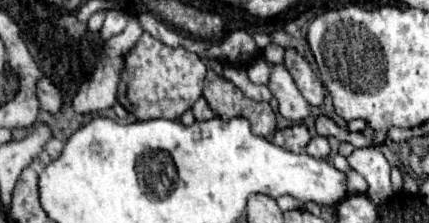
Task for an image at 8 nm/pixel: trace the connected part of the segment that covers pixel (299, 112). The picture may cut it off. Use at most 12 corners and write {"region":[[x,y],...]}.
{"region":[[284,63],[270,65],[272,95],[286,119],[308,117],[310,105],[298,93]]}

